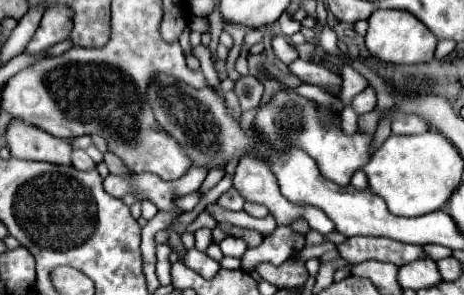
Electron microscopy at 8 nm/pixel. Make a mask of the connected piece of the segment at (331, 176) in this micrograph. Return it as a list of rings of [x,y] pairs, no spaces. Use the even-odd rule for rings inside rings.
[[[281,89],[267,105],[259,107],[253,127],[261,131],[265,137],[269,137],[269,141],[275,143],[277,147],[299,147],[307,151],[311,157],[315,157],[323,177],[337,185],[349,185],[351,175],[357,169],[361,169],[371,157],[371,135],[365,135],[361,131],[357,131],[353,137],[345,135],[339,127],[337,117],[325,123],[311,99],[299,97],[285,89]]]

